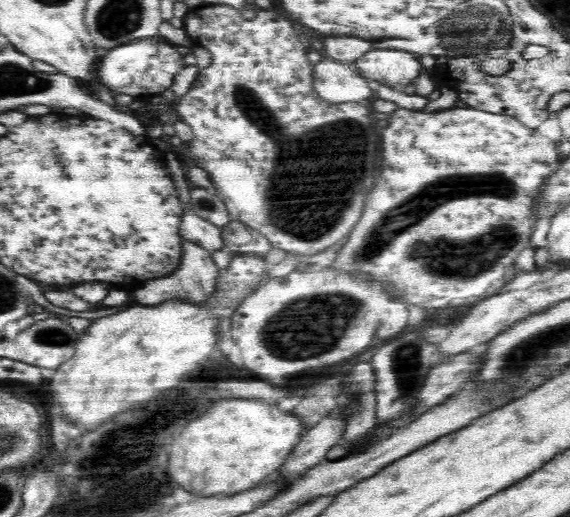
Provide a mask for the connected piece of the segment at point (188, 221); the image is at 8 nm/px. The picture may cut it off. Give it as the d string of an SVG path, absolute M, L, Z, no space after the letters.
M184 208L181 222L178 232L184 240L192 240L210 252L223 248L221 227L216 227L207 220L200 220L190 208Z

